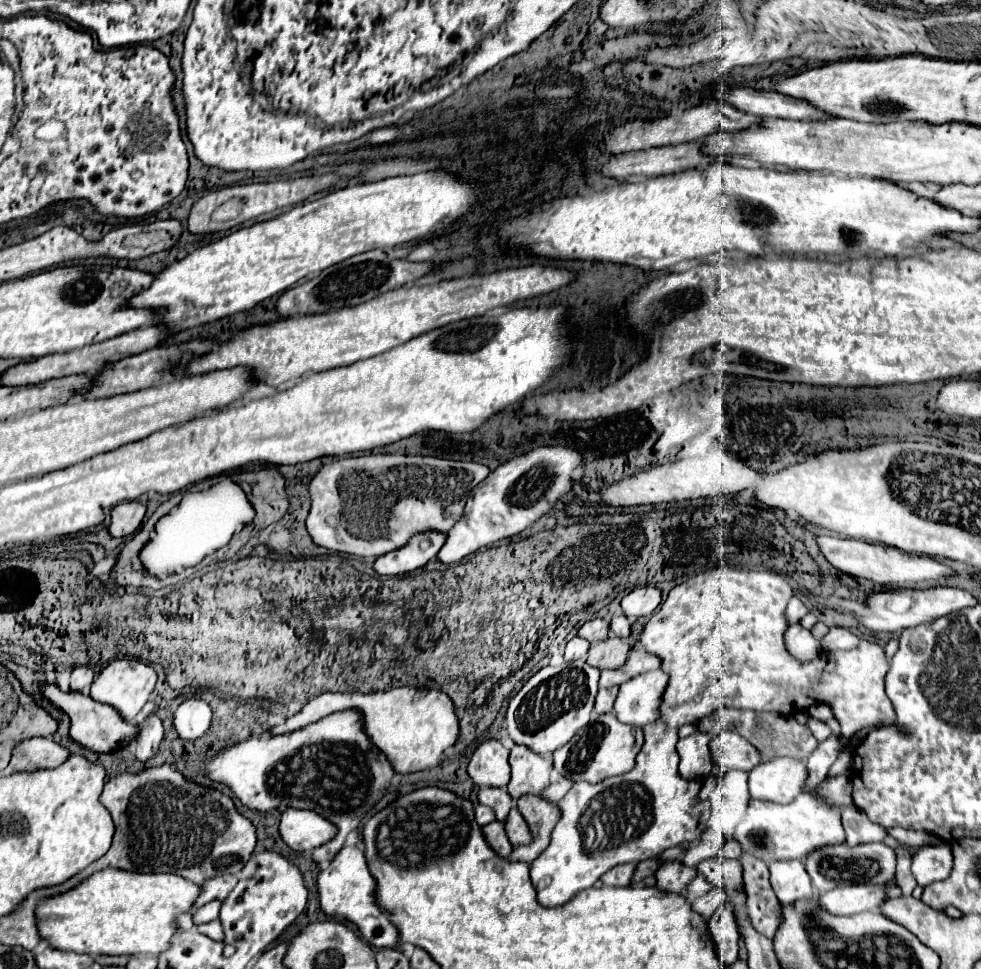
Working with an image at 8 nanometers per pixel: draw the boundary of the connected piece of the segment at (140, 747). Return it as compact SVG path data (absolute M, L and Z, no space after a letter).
M150 714L140 724L140 732L136 734L136 740L134 740L136 758L142 760L142 762L146 762L148 758L152 758L158 752L158 746L160 746L162 736L164 736L162 720L158 718L158 714Z

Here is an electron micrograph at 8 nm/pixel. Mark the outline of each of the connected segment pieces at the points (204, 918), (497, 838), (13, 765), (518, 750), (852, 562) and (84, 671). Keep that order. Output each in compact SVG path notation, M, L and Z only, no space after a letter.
M214 900L214 902L208 902L202 908L198 908L194 912L194 924L204 924L204 922L210 922L210 920L216 920L218 912L220 912L220 906L222 906L222 902Z
M492 822L482 828L488 844L492 846L494 852L498 852L502 858L508 858L512 852L512 844L504 832L504 822Z
M30 738L24 740L14 748L12 760L6 768L6 774L16 774L16 772L34 772L34 770L44 770L44 768L58 768L68 760L70 752L56 744L52 738Z
M514 746L510 750L510 766L512 780L508 784L508 792L514 800L524 794L540 794L548 786L552 762L534 754L530 748Z
M816 536L816 544L822 552L822 556L840 572L844 574L852 574L856 578L868 578L874 580L878 584L892 584L892 586L916 586L918 582L926 582L926 584L936 584L938 580L950 578L954 576L954 570L950 570L948 566L940 564L938 560L930 558L930 556L918 556L918 554L906 554L898 548L890 548L890 546L882 546L882 544L870 544L864 540L852 540L852 538L834 538L834 536Z
M76 666L76 668L72 668L70 688L76 690L76 692L82 692L82 694L88 694L94 676L96 676L96 674L94 674L92 668L88 668L88 666Z

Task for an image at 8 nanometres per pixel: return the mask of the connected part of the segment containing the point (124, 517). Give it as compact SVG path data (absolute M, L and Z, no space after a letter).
M122 502L112 508L112 522L108 526L110 536L126 538L138 530L142 518L146 514L146 506L142 502Z

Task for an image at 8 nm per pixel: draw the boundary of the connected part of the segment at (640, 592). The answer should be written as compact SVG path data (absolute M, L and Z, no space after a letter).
M646 586L646 588L634 588L630 594L622 598L622 610L628 616L628 620L636 620L640 616L648 616L656 610L660 604L660 590Z

